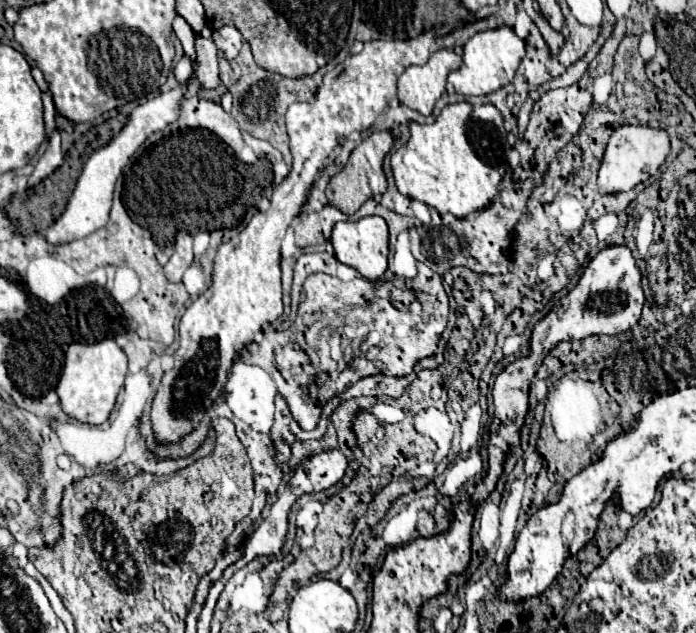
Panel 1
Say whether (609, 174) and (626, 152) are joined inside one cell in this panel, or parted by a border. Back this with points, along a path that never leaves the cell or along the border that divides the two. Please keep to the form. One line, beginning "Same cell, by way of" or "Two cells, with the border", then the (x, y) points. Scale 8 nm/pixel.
Same cell, by way of (623, 167)

